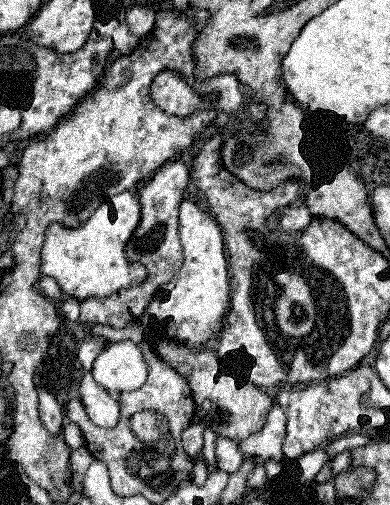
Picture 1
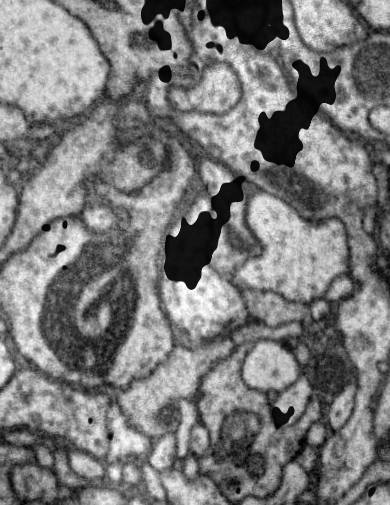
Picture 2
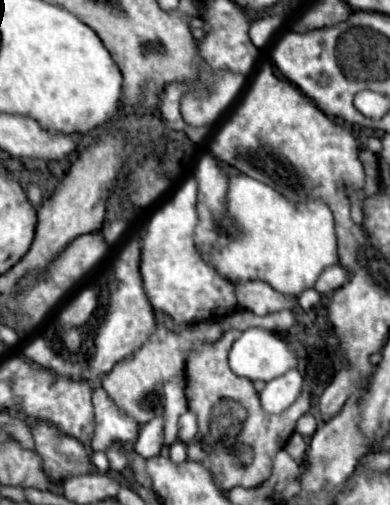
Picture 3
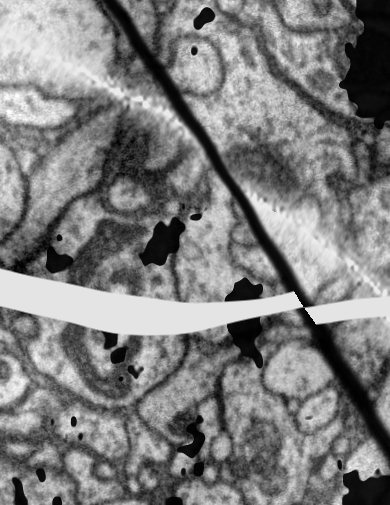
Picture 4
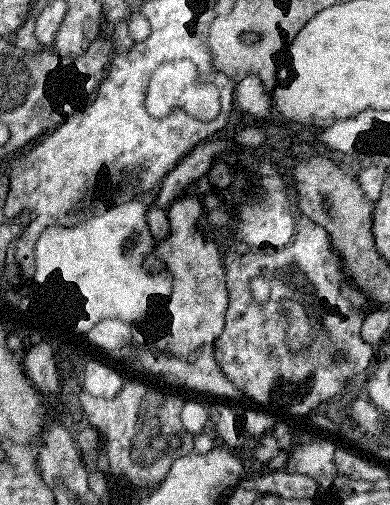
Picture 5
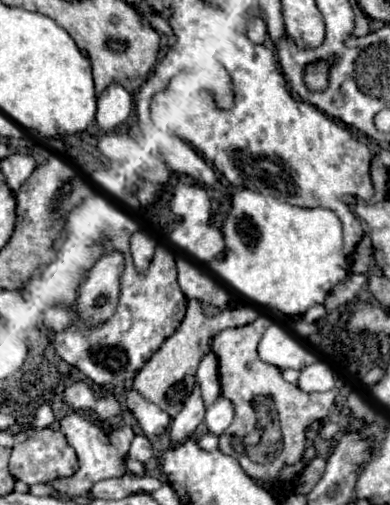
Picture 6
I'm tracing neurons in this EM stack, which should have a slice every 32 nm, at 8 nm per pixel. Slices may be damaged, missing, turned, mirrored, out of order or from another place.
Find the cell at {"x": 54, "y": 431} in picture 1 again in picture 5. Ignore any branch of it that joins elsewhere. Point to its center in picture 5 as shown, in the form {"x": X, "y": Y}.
{"x": 39, "y": 363}

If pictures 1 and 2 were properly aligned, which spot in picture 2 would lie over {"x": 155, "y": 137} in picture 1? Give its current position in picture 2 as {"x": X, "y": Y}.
{"x": 234, "y": 137}

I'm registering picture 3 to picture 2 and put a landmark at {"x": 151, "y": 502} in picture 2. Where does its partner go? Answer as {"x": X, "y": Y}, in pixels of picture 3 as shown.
{"x": 139, "y": 491}

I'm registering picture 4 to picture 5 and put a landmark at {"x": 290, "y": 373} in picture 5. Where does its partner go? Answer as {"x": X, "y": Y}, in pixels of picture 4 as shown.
{"x": 109, "y": 369}

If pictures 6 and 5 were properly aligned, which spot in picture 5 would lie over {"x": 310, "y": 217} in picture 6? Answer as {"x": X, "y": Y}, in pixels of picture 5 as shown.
{"x": 67, "y": 233}

